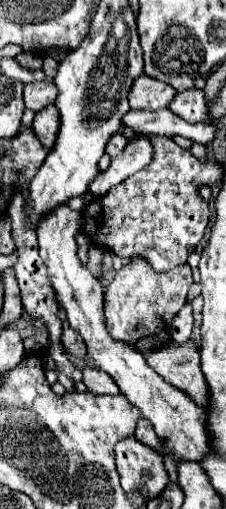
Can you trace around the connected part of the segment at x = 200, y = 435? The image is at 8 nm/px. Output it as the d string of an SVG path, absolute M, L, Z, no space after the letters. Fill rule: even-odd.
M61 205L37 225L37 241L39 253L47 265L49 279L57 293L57 301L61 309L67 313L67 321L73 329L77 329L87 345L87 355L95 361L95 367L105 371L113 377L119 385L121 393L141 411L141 415L153 425L159 439L165 441L168 454L165 456L164 465L172 482L177 482L177 462L180 460L201 461L203 453L209 451L209 437L205 429L205 409L199 407L187 393L179 391L177 387L163 381L145 359L135 357L135 347L123 341L115 341L109 337L105 327L103 315L103 285L97 277L93 277L77 257L77 233L81 229L81 213Z

